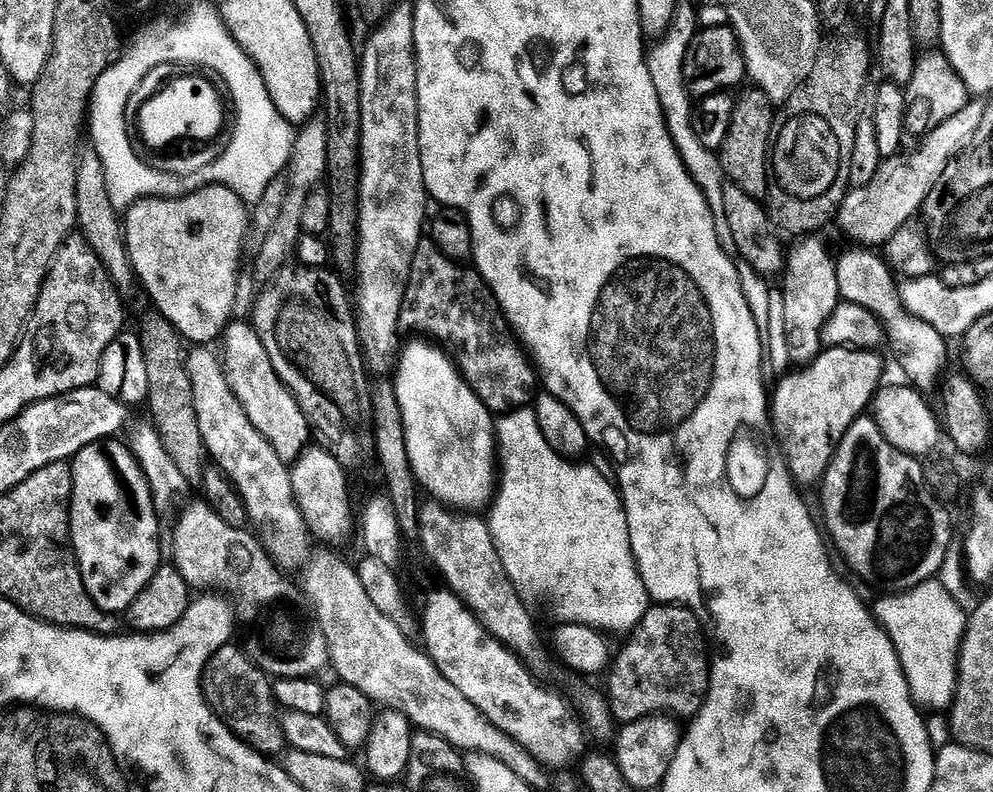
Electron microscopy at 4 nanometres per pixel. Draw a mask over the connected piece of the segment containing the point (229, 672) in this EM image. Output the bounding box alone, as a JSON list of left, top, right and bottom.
[202,642,285,758]

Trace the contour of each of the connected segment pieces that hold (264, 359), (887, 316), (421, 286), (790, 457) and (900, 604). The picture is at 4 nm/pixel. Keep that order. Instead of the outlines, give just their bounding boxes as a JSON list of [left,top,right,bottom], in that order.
[[222,323,310,465],[835,251,949,394],[400,242,538,414],[770,348,884,485],[874,579,968,711]]

